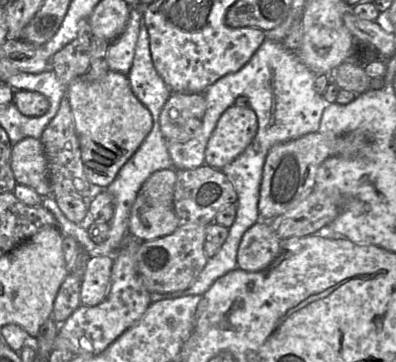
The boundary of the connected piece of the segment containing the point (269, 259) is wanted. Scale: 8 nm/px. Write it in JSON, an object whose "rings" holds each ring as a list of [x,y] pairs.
{"rings":[[[258,221],[243,235],[237,253],[237,268],[246,272],[261,271],[276,259],[281,243],[269,221]]]}

